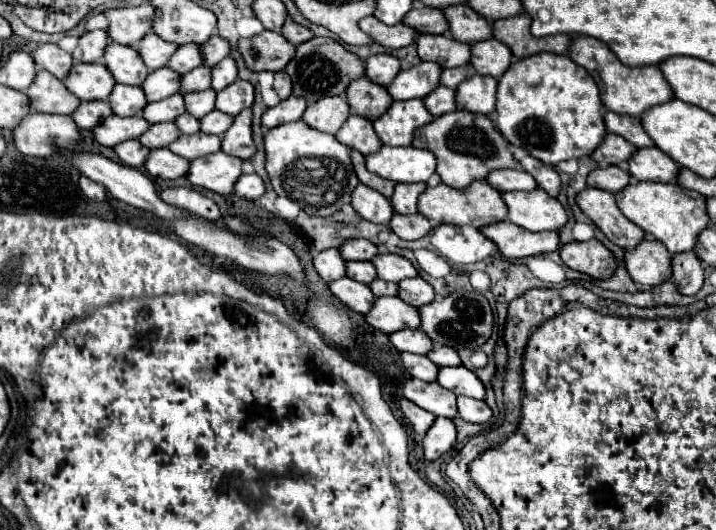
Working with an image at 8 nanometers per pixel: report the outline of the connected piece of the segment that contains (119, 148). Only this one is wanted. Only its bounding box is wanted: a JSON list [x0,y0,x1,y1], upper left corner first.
[113,139,149,167]

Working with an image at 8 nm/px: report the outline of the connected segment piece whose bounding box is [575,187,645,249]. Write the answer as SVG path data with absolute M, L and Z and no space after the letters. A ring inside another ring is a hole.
M587 187L577 193L575 201L611 243L623 249L633 249L637 247L639 239L645 237L645 233L635 223L629 223L625 217L621 217L621 211L617 211L615 195Z

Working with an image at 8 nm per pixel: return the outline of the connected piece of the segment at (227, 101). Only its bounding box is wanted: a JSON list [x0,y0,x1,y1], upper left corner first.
[215,79,255,117]

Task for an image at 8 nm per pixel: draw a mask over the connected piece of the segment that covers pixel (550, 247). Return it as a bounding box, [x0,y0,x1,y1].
[479,221,559,259]

